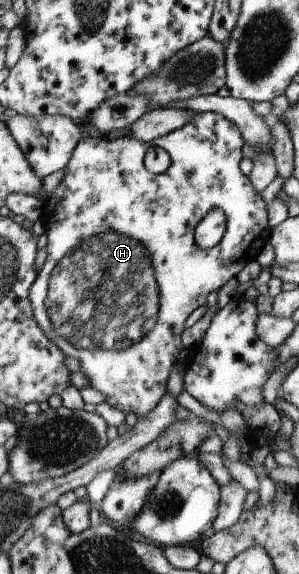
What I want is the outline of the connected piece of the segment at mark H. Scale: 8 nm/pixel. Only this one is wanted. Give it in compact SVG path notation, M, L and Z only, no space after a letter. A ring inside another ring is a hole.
M207 111L197 113L197 116L193 116L193 120L189 120L185 126L181 126L181 128L165 136L153 139L151 142L139 142L127 132L111 140L105 139L105 136L102 135L98 136L86 132L83 136L81 135L75 148L73 148L73 152L71 152L71 158L63 169L63 179L53 190L53 193L43 201L41 220L45 228L45 238L47 238L47 255L28 292L29 302L33 310L33 320L37 322L37 326L47 337L47 340L53 342L64 355L77 358L78 370L87 378L87 384L97 392L101 392L105 396L105 402L111 408L117 408L123 414L131 412L137 417L143 416L161 400L165 394L165 384L167 384L169 371L175 366L175 358L177 358L179 350L183 349L181 332L184 330L185 318L195 308L205 305L207 294L219 290L231 278L236 278L247 262L255 260L258 250L261 250L261 246L268 241L270 229L265 202L259 193L253 190L248 176L241 174L241 170L239 170L239 162L245 155L242 148L243 144L241 132L237 130L237 126L233 122L229 122L220 114ZM149 146L162 148L169 155L171 164L164 173L151 174L147 172L143 164L143 157ZM213 208L219 208L225 214L225 220L227 220L225 232L215 246L201 249L195 244L193 230L199 220Z

